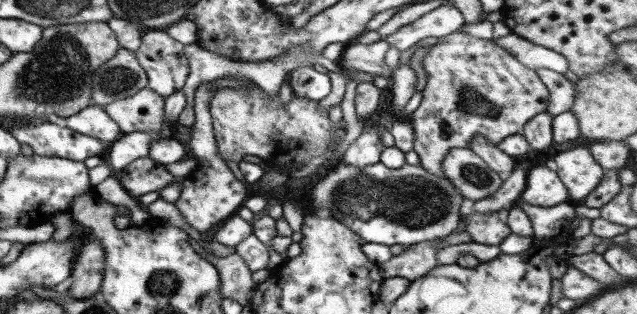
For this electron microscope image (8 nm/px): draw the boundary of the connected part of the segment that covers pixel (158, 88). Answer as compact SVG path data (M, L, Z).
M154 29L141 37L140 47L134 51L147 73L148 88L163 98L183 90L186 84L190 66L184 48L166 31Z

